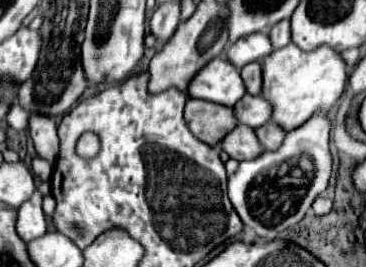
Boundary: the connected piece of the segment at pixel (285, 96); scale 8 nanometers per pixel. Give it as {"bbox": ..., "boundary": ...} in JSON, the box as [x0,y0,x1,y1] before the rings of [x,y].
{"bbox":[263,43,347,131],"boundary":[[[289,43],[287,47],[273,51],[263,61],[263,95],[273,105],[273,121],[291,131],[301,127],[305,121],[309,121],[309,117],[317,113],[327,115],[343,95],[347,83],[345,69],[345,61],[329,45],[321,45],[313,51],[303,51],[297,49],[297,45]]]}

